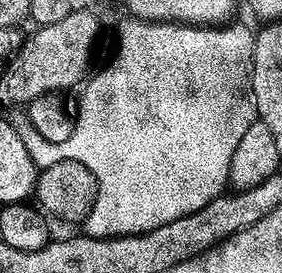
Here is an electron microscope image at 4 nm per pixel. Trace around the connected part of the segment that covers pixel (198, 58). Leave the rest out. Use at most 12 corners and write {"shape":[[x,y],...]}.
{"shape":[[119,27],[68,139],[85,231],[140,235],[224,194],[257,121],[252,28]]}

